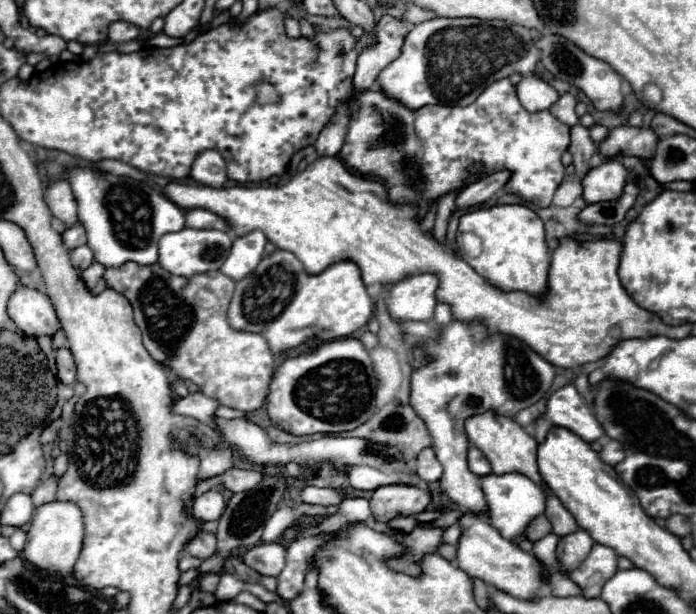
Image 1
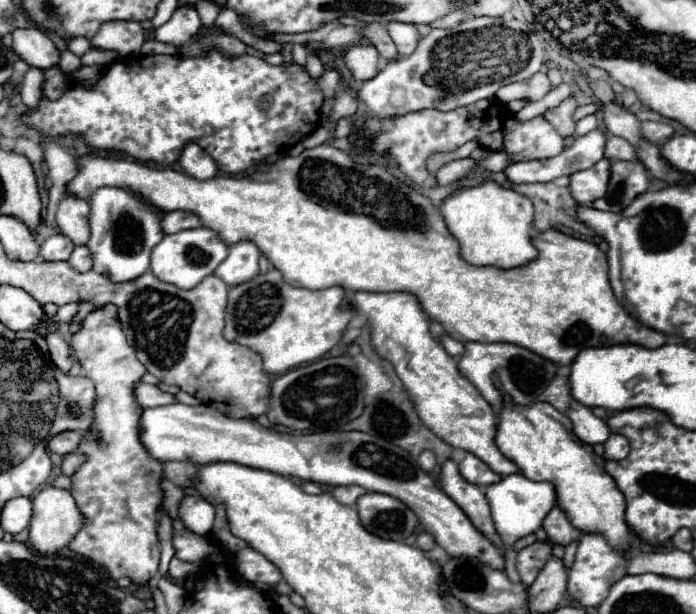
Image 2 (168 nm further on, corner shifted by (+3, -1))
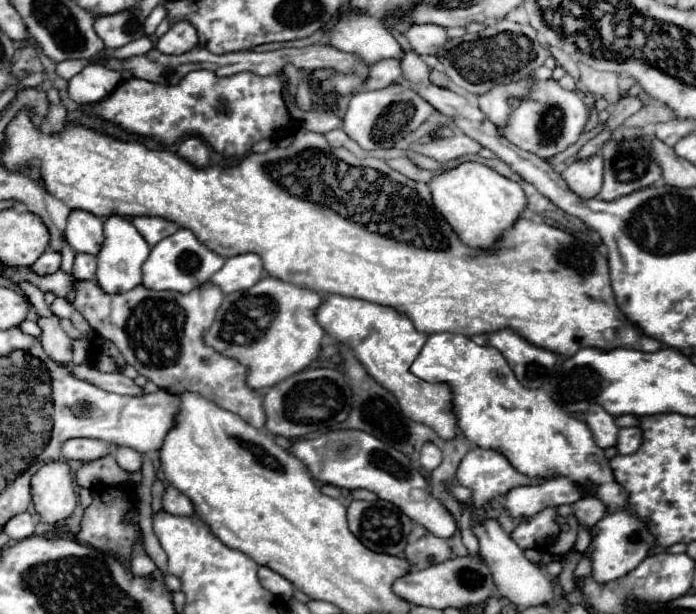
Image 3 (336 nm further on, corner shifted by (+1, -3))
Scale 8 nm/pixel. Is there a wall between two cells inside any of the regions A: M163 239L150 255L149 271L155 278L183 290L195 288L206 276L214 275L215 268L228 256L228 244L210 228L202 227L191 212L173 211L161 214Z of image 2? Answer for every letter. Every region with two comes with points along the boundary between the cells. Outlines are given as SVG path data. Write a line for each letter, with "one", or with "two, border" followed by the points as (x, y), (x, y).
A: two, border (201, 227), (180, 229), (164, 235)

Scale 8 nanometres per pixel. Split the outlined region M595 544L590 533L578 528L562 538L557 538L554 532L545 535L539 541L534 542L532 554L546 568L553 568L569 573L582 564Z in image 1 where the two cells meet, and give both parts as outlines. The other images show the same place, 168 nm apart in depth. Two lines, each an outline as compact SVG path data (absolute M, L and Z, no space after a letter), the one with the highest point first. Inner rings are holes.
M578 528L574 533L570 533L559 538L556 553L559 559L560 569L565 573L573 571L582 564L595 544L590 533Z
M550 532L549 535L545 535L545 537L542 537L539 541L534 542L531 553L536 556L546 568L560 570L559 559L556 553L558 542L559 538L557 538L554 532Z

